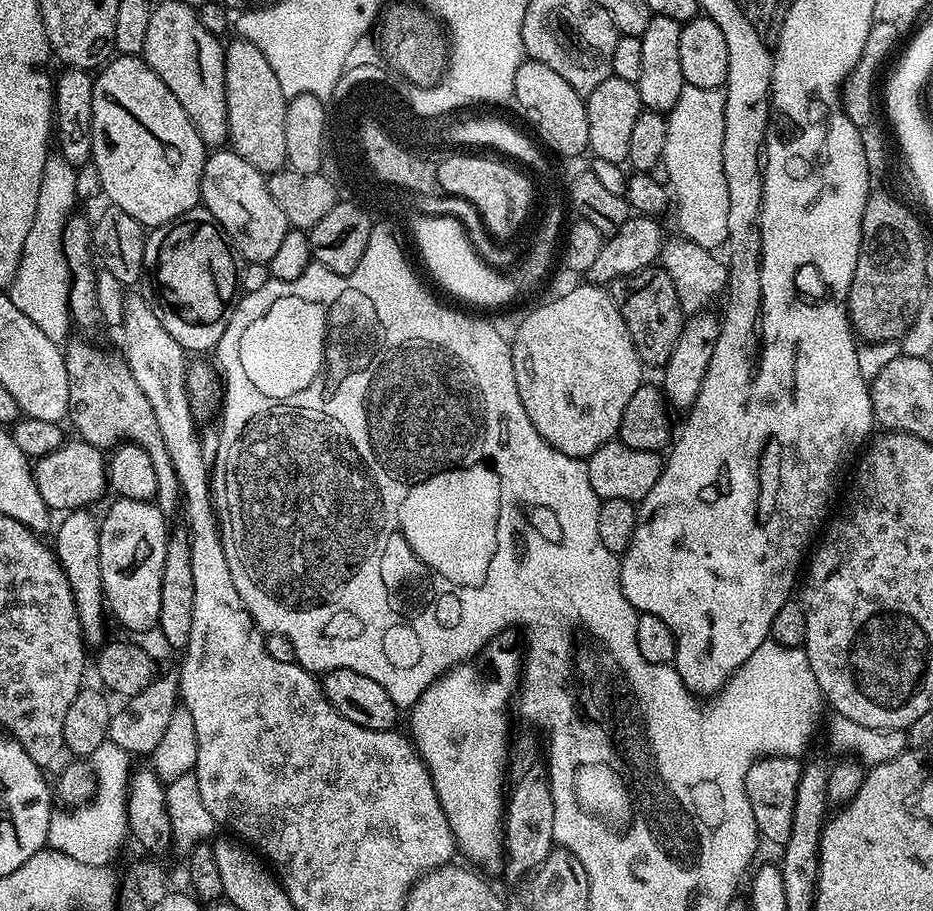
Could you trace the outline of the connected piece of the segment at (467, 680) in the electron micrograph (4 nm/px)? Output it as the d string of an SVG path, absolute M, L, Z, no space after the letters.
M509 630L501 632L499 636L492 637L492 640L482 653L482 661L484 660L484 668L480 662L465 662L459 664L456 668L451 668L449 672L439 676L433 684L422 694L422 698L418 698L418 702L412 705L410 715L412 715L412 732L410 731L410 739L416 746L417 752L423 758L424 764L428 767L428 773L432 776L434 782L434 790L438 794L438 802L442 806L442 810L446 814L446 822L450 822L450 830L456 839L456 847L459 855L465 856L468 860L480 864L484 862L490 871L499 873L502 868L501 857L504 855L504 846L502 843L502 833L504 831L504 810L506 807L506 786L504 790L504 778L506 779L506 765L509 763L510 757L510 738L508 740L508 703L513 703L514 697L518 692L518 685L522 679L522 652L516 649L515 631Z

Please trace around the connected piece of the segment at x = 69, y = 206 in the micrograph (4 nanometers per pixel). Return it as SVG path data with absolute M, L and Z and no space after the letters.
M49 154L42 170L42 186L38 186L38 210L34 214L34 226L30 226L30 234L26 234L20 265L6 289L6 295L14 302L14 306L18 306L18 310L22 310L22 314L26 314L26 318L30 318L30 322L34 322L34 326L46 334L46 338L57 342L69 335L68 324L70 328L68 299L72 275L66 262L63 238L66 222L78 207L75 181L76 169L72 164L66 162L64 156Z

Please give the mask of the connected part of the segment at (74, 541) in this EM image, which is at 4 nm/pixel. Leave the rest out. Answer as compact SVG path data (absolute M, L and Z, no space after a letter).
M77 510L67 513L64 520L56 528L56 544L54 551L57 560L60 561L60 568L66 574L70 590L74 594L74 606L80 623L80 633L84 636L89 645L99 646L105 643L104 616L106 620L106 601L104 599L104 587L102 586L102 566L100 565L100 520L91 516L91 511Z

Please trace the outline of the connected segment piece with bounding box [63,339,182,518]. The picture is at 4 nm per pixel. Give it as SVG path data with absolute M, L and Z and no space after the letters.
M84 340L67 341L63 349L66 362L66 378L68 379L68 414L76 427L75 435L93 444L101 450L112 450L127 442L142 446L146 454L150 454L150 462L154 462L154 474L158 478L158 490L154 503L162 510L166 518L177 515L182 504L182 493L174 464L170 462L170 454L166 454L166 442L162 442L162 432L158 430L158 418L154 418L154 409L146 394L134 382L134 374L130 374L130 366L123 355L106 352L94 344Z

